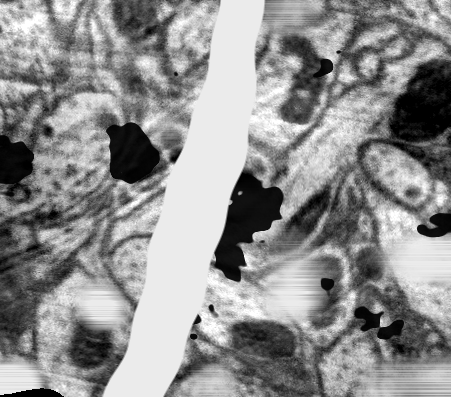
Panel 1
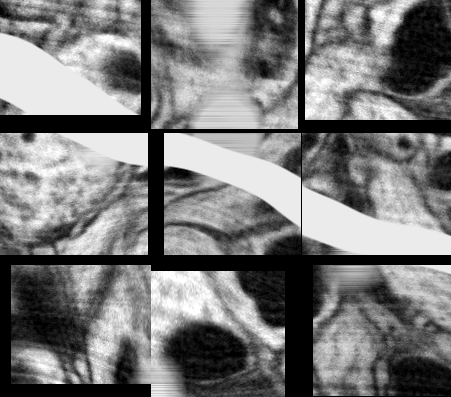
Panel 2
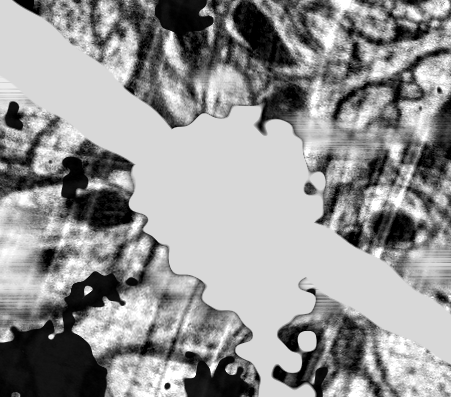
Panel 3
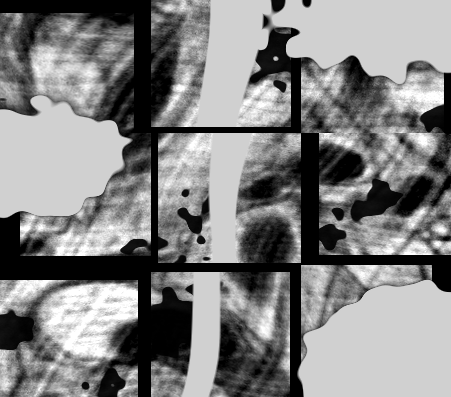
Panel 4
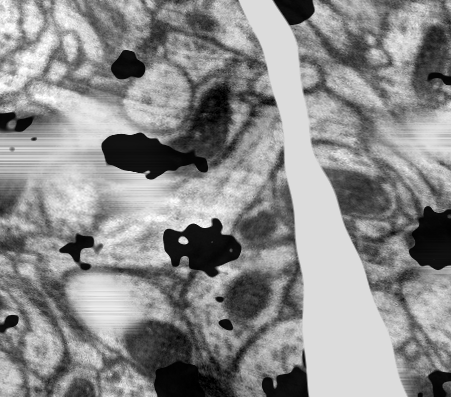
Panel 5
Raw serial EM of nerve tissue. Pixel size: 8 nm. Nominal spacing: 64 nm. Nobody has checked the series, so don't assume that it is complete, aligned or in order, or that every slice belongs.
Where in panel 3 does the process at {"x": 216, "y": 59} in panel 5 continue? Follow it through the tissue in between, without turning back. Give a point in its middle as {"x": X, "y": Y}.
{"x": 257, "y": 74}

